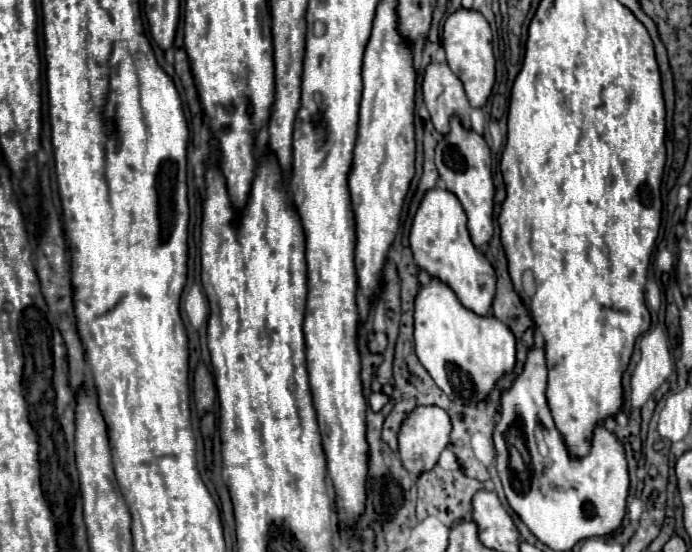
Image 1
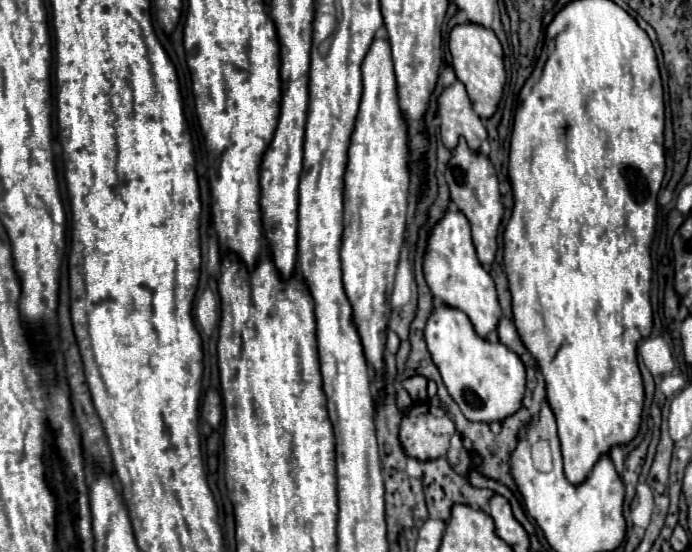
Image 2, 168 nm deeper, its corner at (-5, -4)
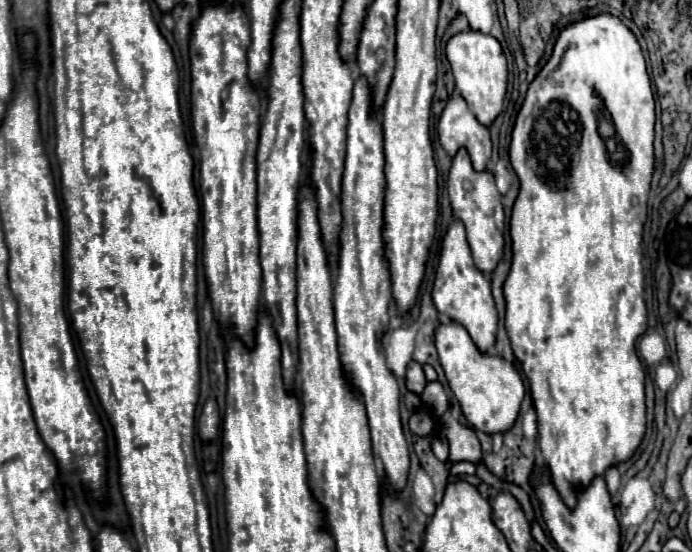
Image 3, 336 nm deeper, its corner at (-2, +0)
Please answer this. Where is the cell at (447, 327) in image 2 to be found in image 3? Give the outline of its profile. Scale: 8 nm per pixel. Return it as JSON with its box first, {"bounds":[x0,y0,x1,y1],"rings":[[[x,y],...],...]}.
{"bounds":[435,322,525,434],"rings":[[[457,322],[441,324],[435,332],[435,344],[447,382],[453,394],[457,396],[467,422],[485,434],[497,434],[497,432],[503,434],[511,430],[519,414],[521,400],[525,396],[523,380],[519,372],[513,368],[513,364],[509,364],[499,356],[479,352],[469,332]]]}

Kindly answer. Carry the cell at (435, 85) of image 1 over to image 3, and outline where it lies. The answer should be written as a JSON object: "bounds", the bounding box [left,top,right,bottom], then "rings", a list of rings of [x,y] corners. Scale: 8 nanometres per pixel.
{"bounds":[437,98,491,172],"rings":[[[449,98],[439,124],[437,124],[439,142],[445,152],[453,158],[459,148],[467,148],[473,168],[483,172],[487,160],[491,158],[491,136],[489,130],[477,122],[467,102],[459,98]]]}

